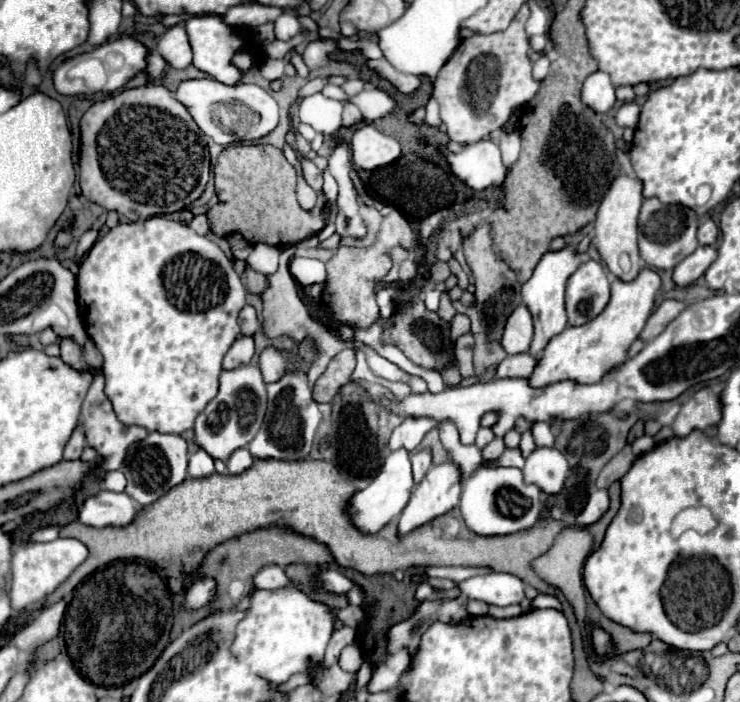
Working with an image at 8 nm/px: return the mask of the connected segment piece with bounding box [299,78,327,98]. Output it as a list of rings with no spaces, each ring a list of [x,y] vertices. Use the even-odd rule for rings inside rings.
[[[315,78],[315,80],[309,80],[301,90],[299,90],[299,98],[305,98],[305,96],[311,96],[315,92],[321,92],[321,88],[327,84],[327,78]]]

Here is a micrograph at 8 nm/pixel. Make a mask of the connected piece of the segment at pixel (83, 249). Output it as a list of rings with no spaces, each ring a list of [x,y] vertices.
[[[87,230],[81,238],[79,238],[79,244],[77,244],[77,254],[75,254],[75,260],[81,262],[81,258],[91,250],[91,246],[95,244],[95,240],[99,236],[97,230]]]

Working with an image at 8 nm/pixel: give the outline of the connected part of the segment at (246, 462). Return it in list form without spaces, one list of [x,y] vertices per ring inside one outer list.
[[[237,448],[229,458],[227,458],[227,470],[231,474],[241,474],[253,464],[253,456],[247,452],[247,448]]]

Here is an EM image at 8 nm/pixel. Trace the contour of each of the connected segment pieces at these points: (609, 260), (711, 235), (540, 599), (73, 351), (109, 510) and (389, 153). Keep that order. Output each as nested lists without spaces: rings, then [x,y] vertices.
[[[625,174],[615,176],[611,182],[611,188],[607,190],[607,196],[601,200],[597,218],[595,218],[595,236],[593,244],[607,264],[607,268],[621,280],[629,282],[633,280],[639,270],[643,268],[639,248],[637,248],[637,218],[643,204],[643,182],[639,178],[631,178]]]
[[[709,218],[709,220],[703,220],[703,222],[699,224],[697,240],[699,240],[699,244],[715,244],[715,242],[717,242],[717,234],[719,234],[719,228],[717,228],[715,222]]]
[[[539,594],[535,600],[533,600],[533,606],[535,608],[555,608],[555,610],[561,610],[561,604],[555,596],[549,596],[549,594]]]
[[[61,338],[61,358],[73,366],[73,368],[81,368],[81,346],[75,344],[75,340],[71,338]]]
[[[99,490],[95,496],[85,498],[85,502],[79,508],[79,522],[87,524],[87,526],[127,526],[135,516],[137,516],[139,506],[125,494],[117,494],[117,492],[109,492],[109,490]]]
[[[361,126],[351,138],[353,164],[361,170],[387,166],[401,156],[401,146],[393,136],[383,134],[375,126]]]

